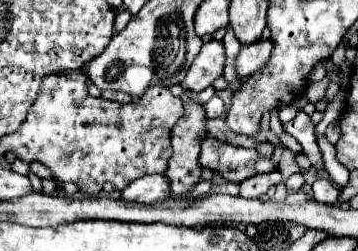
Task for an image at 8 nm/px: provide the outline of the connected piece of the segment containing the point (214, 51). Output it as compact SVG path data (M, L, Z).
M208 41L202 45L202 51L196 55L186 79L182 81L184 89L190 89L194 93L204 91L210 87L218 77L222 77L226 63L226 51L222 41Z

